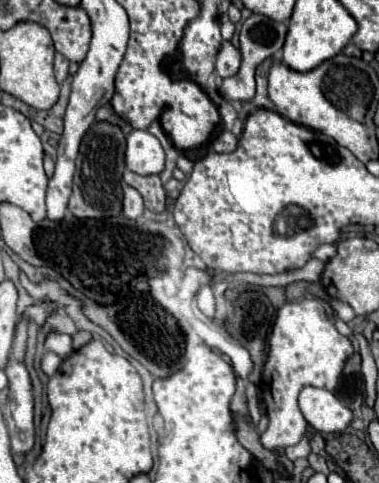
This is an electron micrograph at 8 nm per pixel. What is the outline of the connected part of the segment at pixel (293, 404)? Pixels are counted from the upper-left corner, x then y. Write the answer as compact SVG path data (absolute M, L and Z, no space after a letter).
M304 298L300 302L286 302L278 310L264 366L264 391L260 391L270 418L268 430L262 434L262 444L266 448L282 450L298 444L304 438L308 422L298 406L300 390L304 386L334 390L342 368L352 354L352 342L336 330L322 302Z

